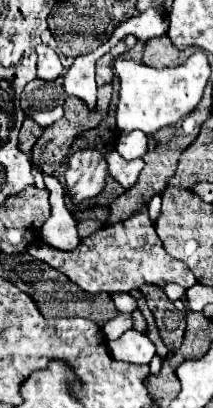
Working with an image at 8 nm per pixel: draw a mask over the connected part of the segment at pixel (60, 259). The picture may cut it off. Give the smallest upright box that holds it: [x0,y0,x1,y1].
[26,207,196,293]

